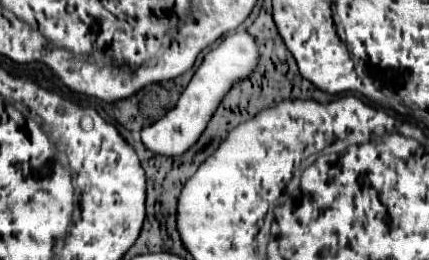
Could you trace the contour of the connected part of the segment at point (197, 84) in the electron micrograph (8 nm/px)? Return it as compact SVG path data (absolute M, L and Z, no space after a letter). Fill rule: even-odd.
M232 32L232 34L224 36L224 40L204 56L200 68L194 72L190 84L180 94L178 104L166 116L162 116L154 124L142 128L140 136L142 136L144 146L162 156L184 154L200 138L200 134L206 128L208 120L212 118L218 102L224 98L224 94L230 90L230 86L236 80L250 76L256 62L258 62L258 50L256 50L256 44L250 34Z

